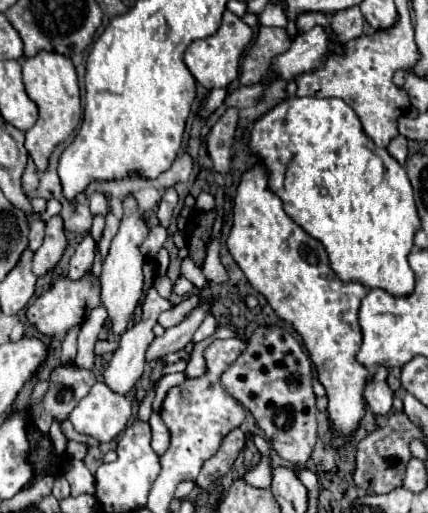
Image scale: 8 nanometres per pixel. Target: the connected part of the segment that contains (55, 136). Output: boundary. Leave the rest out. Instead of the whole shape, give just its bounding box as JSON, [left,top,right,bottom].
[22,51,82,171]

